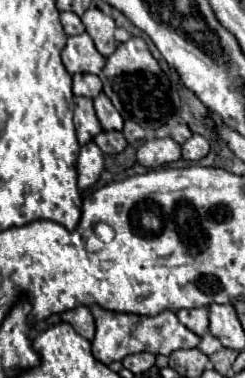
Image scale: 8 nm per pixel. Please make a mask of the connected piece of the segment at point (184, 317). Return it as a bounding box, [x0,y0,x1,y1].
[178,306,208,336]

